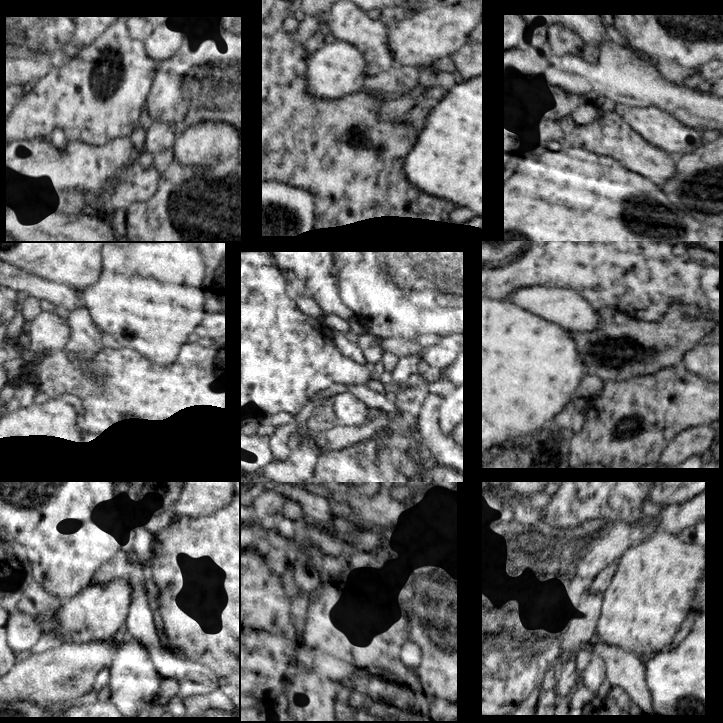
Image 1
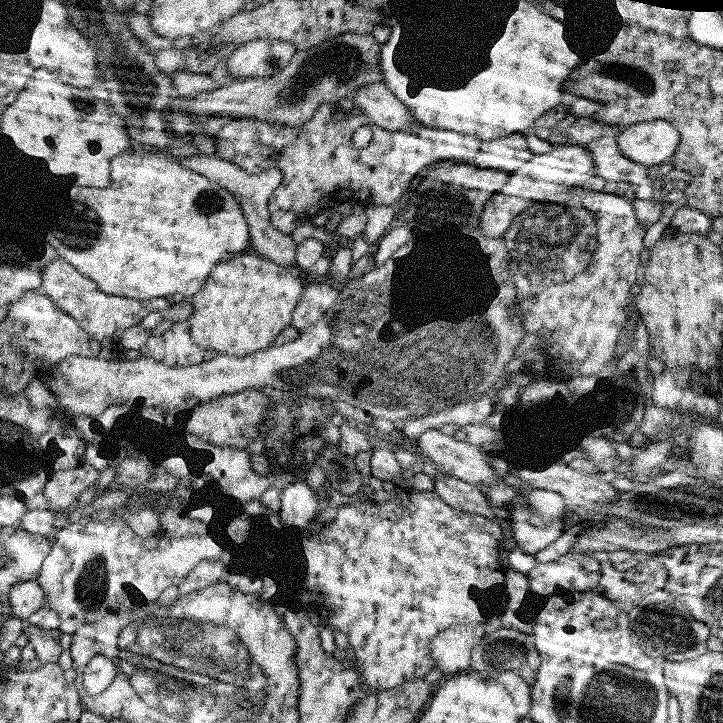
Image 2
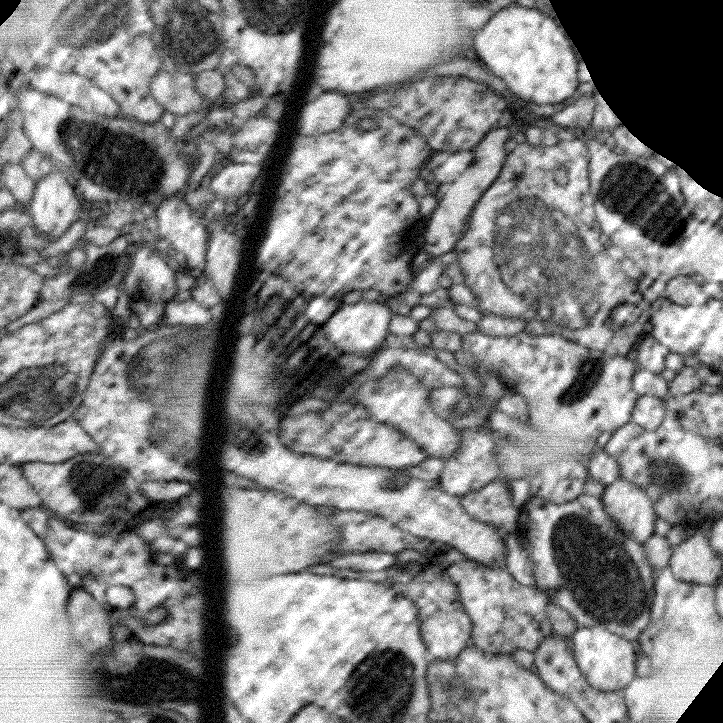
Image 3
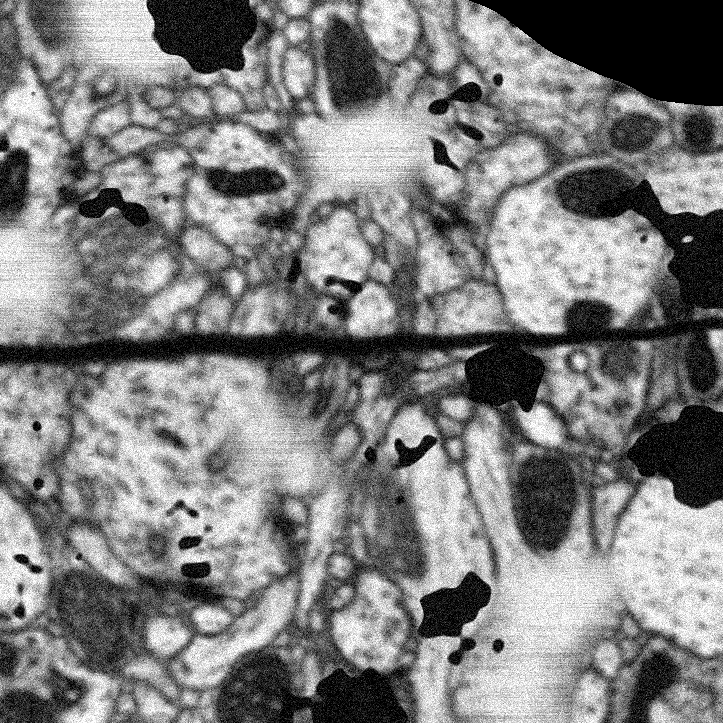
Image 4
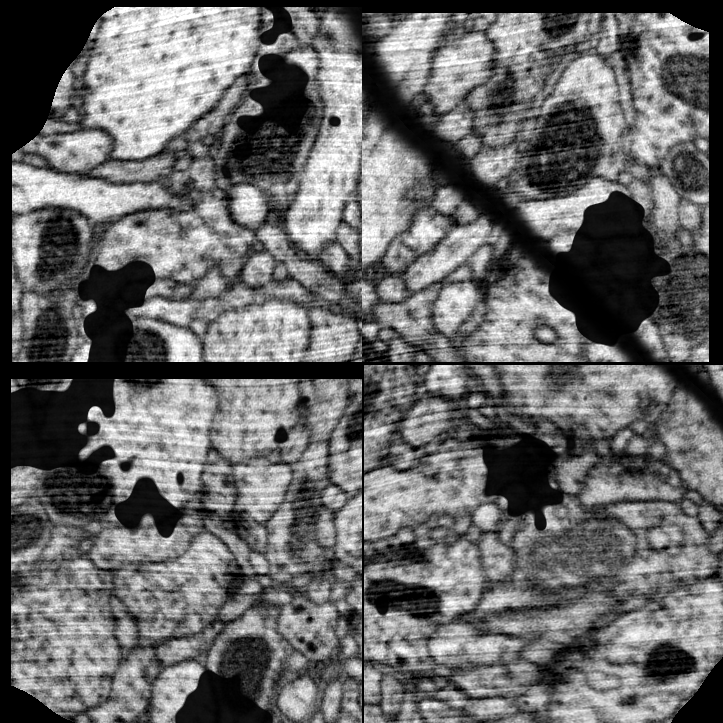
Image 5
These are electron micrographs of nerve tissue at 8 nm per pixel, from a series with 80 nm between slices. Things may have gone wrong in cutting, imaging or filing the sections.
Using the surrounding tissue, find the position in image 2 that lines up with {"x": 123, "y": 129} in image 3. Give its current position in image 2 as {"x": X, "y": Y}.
{"x": 670, "y": 530}

